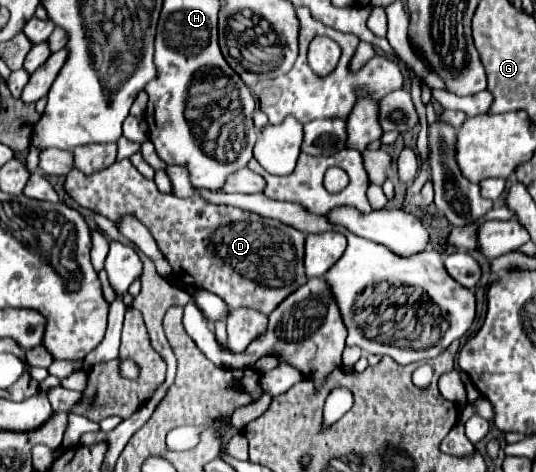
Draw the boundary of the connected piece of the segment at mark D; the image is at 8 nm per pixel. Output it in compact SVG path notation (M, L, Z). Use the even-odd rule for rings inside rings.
M130 160L114 162L112 166L94 172L94 174L82 174L80 170L72 170L66 176L66 192L84 208L98 212L110 220L118 220L122 214L132 214L138 218L154 236L160 252L172 266L172 274L182 284L202 286L210 290L212 294L218 294L226 300L230 308L254 308L262 314L268 314L268 310L274 310L286 294L294 292L302 282L306 282L304 274L304 234L296 230L294 226L288 226L280 220L264 218L234 206L216 206L208 204L206 200L192 196L188 200L180 200L174 194L162 194L156 190L154 180L144 178Z

